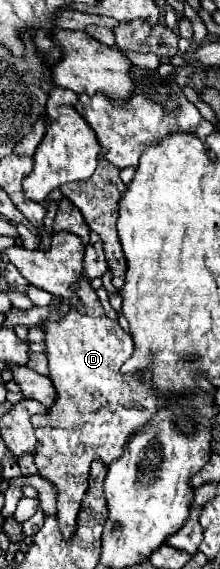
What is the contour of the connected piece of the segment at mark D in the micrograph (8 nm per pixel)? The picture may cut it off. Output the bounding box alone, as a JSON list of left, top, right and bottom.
[33,276,159,538]

